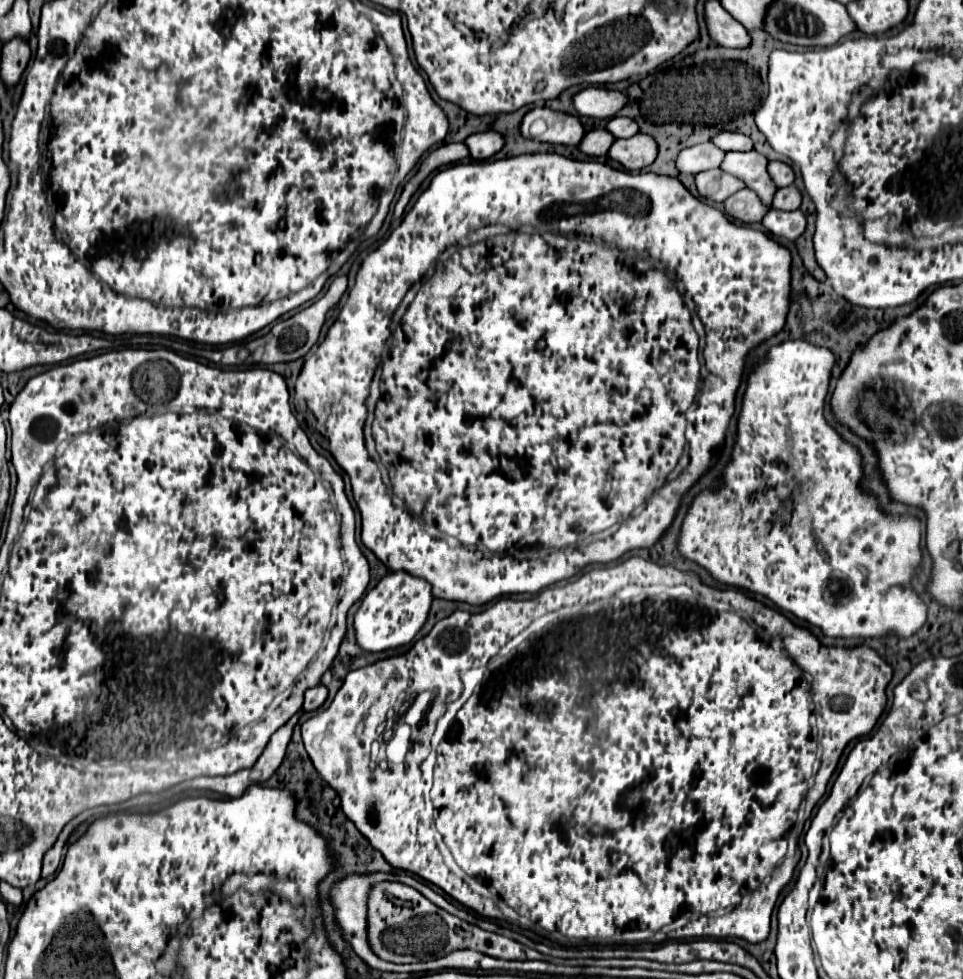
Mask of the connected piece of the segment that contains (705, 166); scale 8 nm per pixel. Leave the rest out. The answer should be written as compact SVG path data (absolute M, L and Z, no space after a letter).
M710 142L706 144L698 144L692 148L686 148L680 152L678 156L678 170L686 172L686 174L698 174L702 170L710 170L710 168L718 168L720 162L724 162L724 150L720 150L718 146L712 146Z

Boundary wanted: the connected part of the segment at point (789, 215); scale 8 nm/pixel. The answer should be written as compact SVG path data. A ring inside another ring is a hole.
M770 210L762 224L776 236L796 240L806 230L806 216L800 210L794 212L782 212L782 210Z

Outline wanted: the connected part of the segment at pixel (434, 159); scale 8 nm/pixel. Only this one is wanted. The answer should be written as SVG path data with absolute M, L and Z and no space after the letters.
M442 144L440 148L436 148L434 152L428 154L428 158L420 164L418 172L410 178L410 182L404 186L404 190L394 207L394 218L400 218L405 212L412 194L420 188L420 184L434 172L438 170L440 166L446 166L446 164L454 164L454 162L460 162L464 158L468 158L470 152L468 152L468 146L466 144Z

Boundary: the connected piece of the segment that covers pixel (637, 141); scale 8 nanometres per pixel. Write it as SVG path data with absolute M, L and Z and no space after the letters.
M636 134L626 140L616 140L608 156L620 162L626 170L640 170L656 160L656 140L648 134Z

